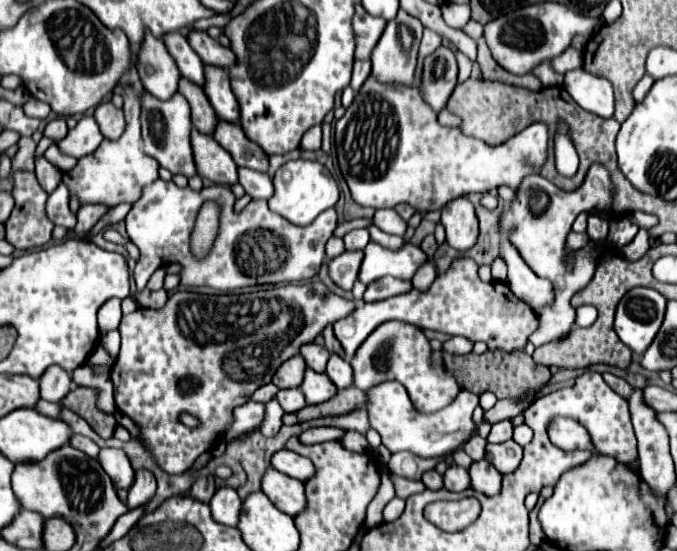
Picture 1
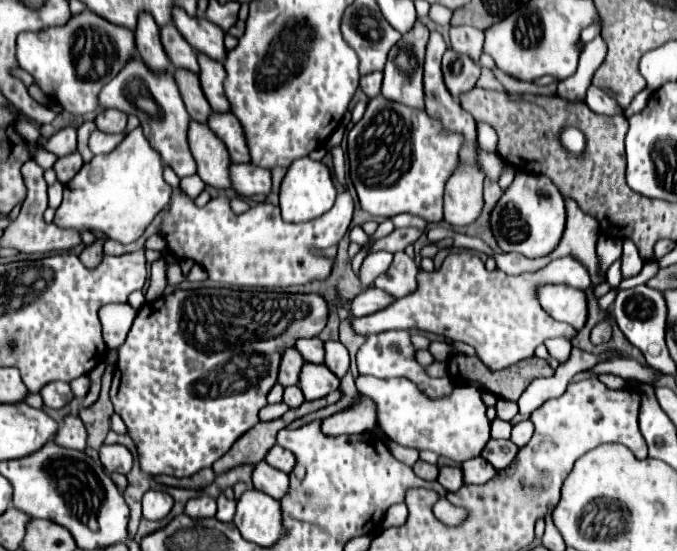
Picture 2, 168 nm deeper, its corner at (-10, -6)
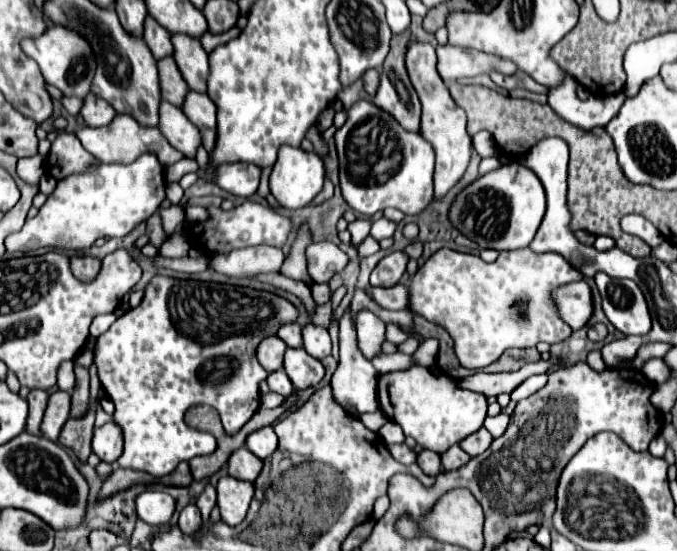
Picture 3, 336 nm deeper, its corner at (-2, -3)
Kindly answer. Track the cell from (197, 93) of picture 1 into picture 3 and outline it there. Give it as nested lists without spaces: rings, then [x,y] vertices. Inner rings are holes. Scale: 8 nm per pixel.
[[[163,57],[157,61],[157,71],[159,71],[159,89],[161,89],[161,97],[169,103],[173,103],[175,107],[181,107],[185,93],[187,93],[187,83],[181,77],[173,57]]]

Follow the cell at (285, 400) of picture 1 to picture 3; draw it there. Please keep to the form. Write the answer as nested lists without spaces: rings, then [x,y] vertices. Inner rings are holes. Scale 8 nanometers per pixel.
[[[279,369],[275,373],[269,373],[267,385],[269,385],[271,391],[275,391],[279,395],[285,395],[285,397],[291,395],[291,391],[293,391],[293,385],[291,385],[291,381],[289,381],[289,377],[287,377],[287,373],[283,369]]]

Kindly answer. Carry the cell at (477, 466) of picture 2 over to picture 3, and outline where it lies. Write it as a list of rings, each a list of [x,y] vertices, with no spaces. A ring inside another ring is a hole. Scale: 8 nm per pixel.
[[[459,445],[455,447],[449,447],[447,451],[441,453],[441,467],[443,471],[453,471],[453,469],[459,469],[461,465],[465,465],[469,461],[469,455],[465,451],[461,451]]]

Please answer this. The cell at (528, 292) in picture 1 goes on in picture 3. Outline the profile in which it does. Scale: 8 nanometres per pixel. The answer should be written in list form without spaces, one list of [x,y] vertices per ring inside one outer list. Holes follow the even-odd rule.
[[[585,281],[559,287],[553,293],[553,297],[559,307],[561,319],[565,319],[565,323],[571,325],[573,331],[587,325],[587,321],[593,315],[593,295],[591,295],[591,287]]]

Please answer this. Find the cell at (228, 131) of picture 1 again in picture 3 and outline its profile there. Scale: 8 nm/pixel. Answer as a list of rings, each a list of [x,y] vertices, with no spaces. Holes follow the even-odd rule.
[[[187,91],[187,99],[183,101],[183,113],[187,119],[199,129],[203,147],[211,153],[215,147],[215,137],[217,137],[217,119],[215,119],[215,103],[205,95],[205,93],[195,93]]]

